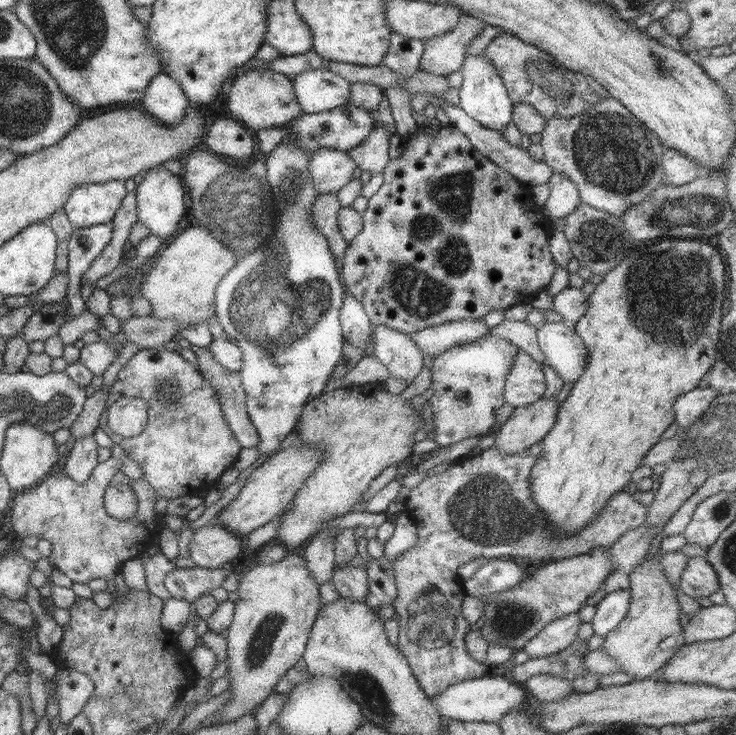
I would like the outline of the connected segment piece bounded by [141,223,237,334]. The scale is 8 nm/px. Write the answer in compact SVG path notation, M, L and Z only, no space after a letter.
M190 223L182 234L174 238L156 265L144 277L142 297L150 300L152 315L157 319L174 319L179 322L179 334L189 324L199 323L204 319L213 319L215 290L217 284L237 263L237 256L224 242L216 240L216 236L204 225Z

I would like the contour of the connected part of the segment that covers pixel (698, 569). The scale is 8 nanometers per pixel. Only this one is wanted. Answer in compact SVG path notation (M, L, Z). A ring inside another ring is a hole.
M692 557L684 569L678 590L691 598L706 598L720 590L720 581L706 557Z

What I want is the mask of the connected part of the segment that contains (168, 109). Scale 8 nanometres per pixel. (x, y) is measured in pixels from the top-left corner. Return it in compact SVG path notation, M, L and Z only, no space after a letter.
M160 73L150 81L141 101L146 114L164 124L178 124L188 108L184 89L166 73Z

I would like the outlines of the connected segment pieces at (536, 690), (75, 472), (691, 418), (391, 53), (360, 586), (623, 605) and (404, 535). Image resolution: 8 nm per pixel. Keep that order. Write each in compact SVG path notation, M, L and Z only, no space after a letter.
M551 674L531 676L524 684L531 700L544 702L560 702L575 692L572 681Z
M93 435L78 437L67 454L64 472L72 480L83 485L98 464L96 448L98 445Z
M698 387L685 392L674 403L675 422L680 428L692 426L701 416L704 416L719 393L712 387Z
M393 32L383 65L397 72L403 78L413 76L415 72L419 71L423 51L423 40L407 38Z
M346 565L337 567L331 578L340 598L365 602L368 597L368 573L365 567Z
M616 590L610 592L596 606L596 614L592 620L592 629L598 636L605 636L628 615L630 609L630 591Z
M406 510L394 519L395 531L385 542L384 558L394 560L418 542L418 527Z

